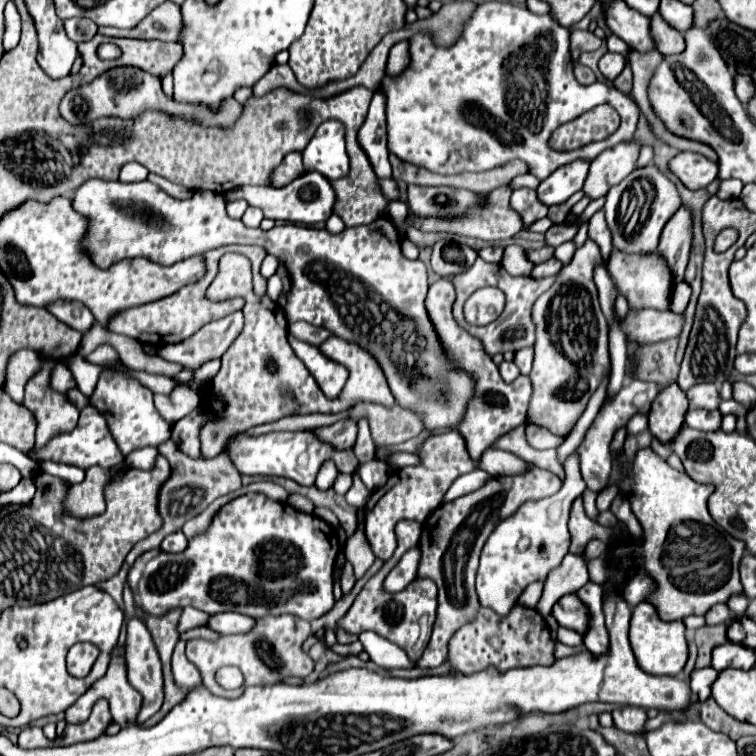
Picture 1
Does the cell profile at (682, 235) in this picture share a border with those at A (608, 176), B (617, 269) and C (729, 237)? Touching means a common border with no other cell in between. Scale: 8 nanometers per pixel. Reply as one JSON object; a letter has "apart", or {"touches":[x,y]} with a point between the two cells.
{"A":"apart","B":{"touches":[667,265]},"C":"apart"}

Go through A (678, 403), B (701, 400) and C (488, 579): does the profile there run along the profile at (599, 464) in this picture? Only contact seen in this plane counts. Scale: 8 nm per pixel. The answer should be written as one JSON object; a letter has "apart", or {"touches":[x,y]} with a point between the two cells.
{"A":{"touches":[653,400]},"B":"apart","C":{"touches":[580,469]}}

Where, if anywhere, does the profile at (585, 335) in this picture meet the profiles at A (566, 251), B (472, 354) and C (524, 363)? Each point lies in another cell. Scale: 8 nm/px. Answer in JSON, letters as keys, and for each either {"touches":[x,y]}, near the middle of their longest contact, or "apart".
{"A":{"touches":[571,258]},"B":{"touches":[529,398]},"C":{"touches":[532,360]}}

